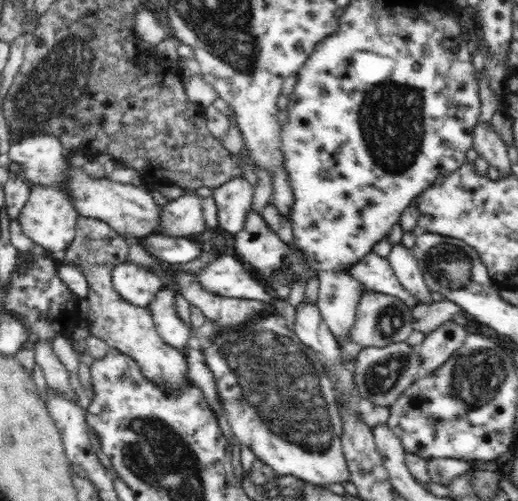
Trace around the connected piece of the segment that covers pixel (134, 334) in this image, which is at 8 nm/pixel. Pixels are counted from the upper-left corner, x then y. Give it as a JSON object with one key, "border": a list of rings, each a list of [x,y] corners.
{"border":[[[79,215],[74,239],[56,258],[59,264],[74,265],[86,277],[89,310],[83,317],[89,333],[106,341],[111,349],[132,357],[148,380],[178,391],[191,384],[183,350],[168,345],[156,331],[150,310],[124,300],[112,283],[112,269],[128,259],[125,238],[103,221]]]}

